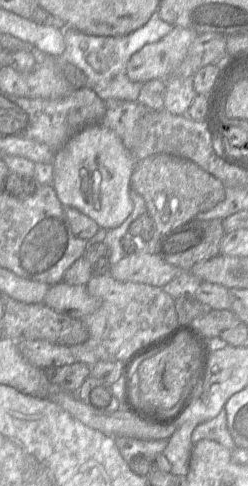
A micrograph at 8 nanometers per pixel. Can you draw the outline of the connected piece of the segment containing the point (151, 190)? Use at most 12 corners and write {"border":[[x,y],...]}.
{"border":[[190,160],[136,161],[130,189],[162,236],[226,187]]}

